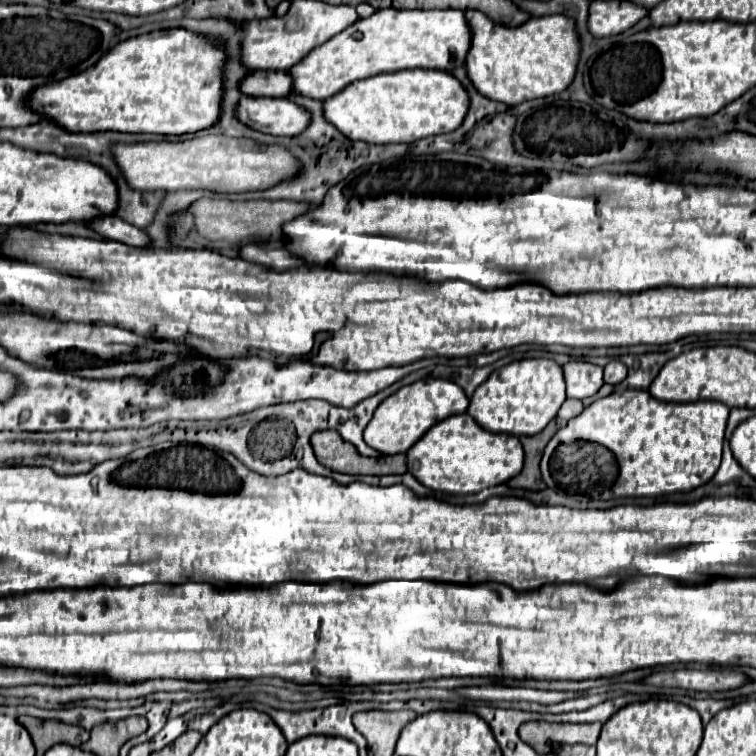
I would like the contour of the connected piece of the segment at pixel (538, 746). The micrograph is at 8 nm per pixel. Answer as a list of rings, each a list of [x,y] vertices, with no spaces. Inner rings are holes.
[[[528,721],[520,729],[520,739],[528,743],[536,753],[548,753],[550,743],[596,745],[600,729],[602,729],[602,723],[572,725],[572,723]]]

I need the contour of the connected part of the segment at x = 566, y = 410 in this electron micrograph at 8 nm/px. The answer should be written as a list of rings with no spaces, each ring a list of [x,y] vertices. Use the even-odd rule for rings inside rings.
[[[566,399],[564,401],[564,405],[560,407],[560,411],[558,411],[558,417],[560,419],[564,419],[564,421],[568,421],[568,419],[572,419],[572,417],[576,417],[576,415],[580,415],[580,411],[584,409],[584,405],[582,405],[582,401],[578,401],[578,399]]]

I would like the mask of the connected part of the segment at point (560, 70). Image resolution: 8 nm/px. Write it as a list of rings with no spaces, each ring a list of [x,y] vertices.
[[[466,11],[464,15],[472,35],[464,63],[466,75],[480,95],[506,105],[518,105],[526,99],[540,99],[560,93],[572,83],[580,53],[580,41],[570,17],[530,17],[518,27],[502,27],[494,25],[480,11]]]

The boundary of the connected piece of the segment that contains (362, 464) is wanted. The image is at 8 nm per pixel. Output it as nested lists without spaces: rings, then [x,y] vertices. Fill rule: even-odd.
[[[318,431],[312,435],[312,447],[316,459],[332,469],[348,475],[402,475],[406,473],[406,455],[382,455],[364,457],[354,445],[346,443],[336,431]]]

